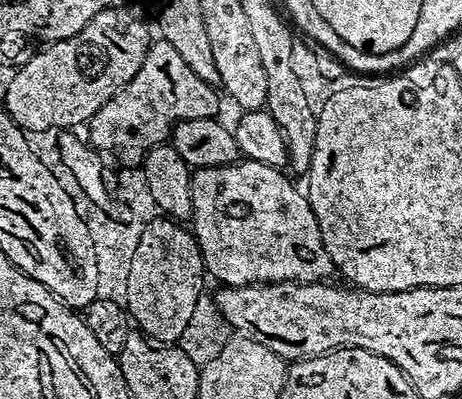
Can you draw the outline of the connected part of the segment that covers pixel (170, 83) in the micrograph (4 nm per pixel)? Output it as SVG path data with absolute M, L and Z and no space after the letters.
M157 41L148 50L146 60L131 85L91 119L91 145L100 152L109 150L117 154L124 162L143 163L146 151L161 145L171 135L177 122L219 115L220 98L216 89L213 83L199 78L169 42Z

